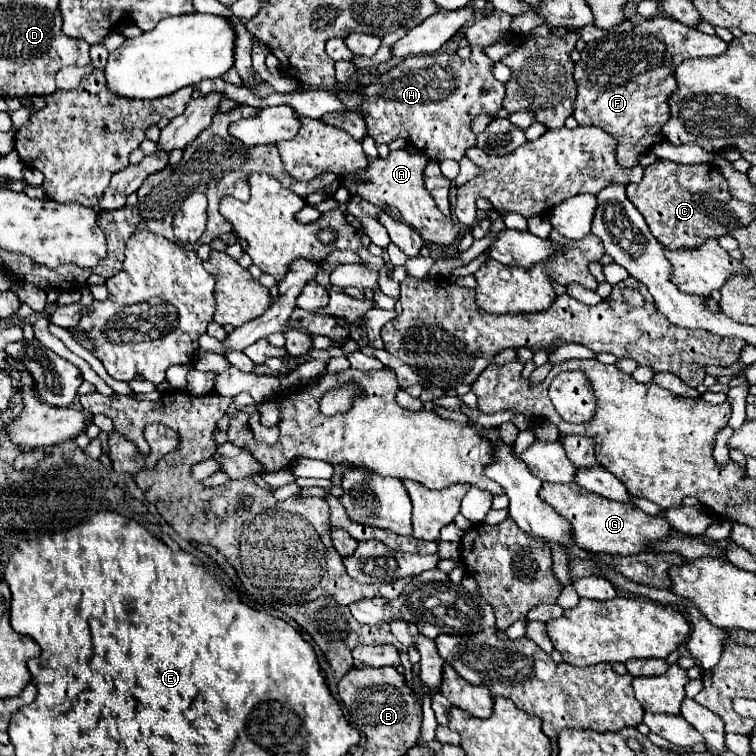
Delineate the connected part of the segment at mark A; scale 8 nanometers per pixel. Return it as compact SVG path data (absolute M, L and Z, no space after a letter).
M394 150L388 154L388 158L370 158L368 156L368 166L360 172L352 172L352 176L342 178L342 182L350 192L360 194L364 200L372 202L374 206L384 206L384 204L396 206L400 210L402 220L406 224L410 224L426 242L448 246L458 238L460 228L454 224L452 218L444 216L438 210L438 206L434 204L434 198L424 188L422 170L424 170L426 162L428 162L428 158L424 154L420 154L420 152L410 154L406 150L398 150L398 152Z

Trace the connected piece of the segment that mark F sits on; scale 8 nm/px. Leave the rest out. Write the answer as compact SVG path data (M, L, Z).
M656 16L644 20L642 24L634 26L632 32L622 34L606 34L602 38L602 54L600 64L576 64L574 78L578 82L578 96L574 104L574 118L580 126L598 126L616 140L616 162L622 168L630 168L638 164L638 156L648 152L652 144L662 142L662 124L670 118L670 110L666 104L668 94L676 88L674 68L686 60L696 56L718 56L728 48L728 44L720 36L710 36L680 24L668 16Z

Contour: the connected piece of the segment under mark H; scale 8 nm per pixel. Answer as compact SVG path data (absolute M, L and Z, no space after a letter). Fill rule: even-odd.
M484 46L472 48L472 56L468 60L462 60L458 54L418 54L404 58L400 64L396 64L392 70L384 72L382 78L370 86L362 86L366 94L366 104L362 104L358 110L364 114L364 120L368 124L368 134L376 140L376 144L390 144L394 138L410 140L414 148L424 152L430 160L442 162L446 158L450 160L462 160L466 156L468 148L476 146L476 134L472 132L472 120L480 114L496 116L502 108L504 98L504 84L498 82L492 76L494 60L484 52Z

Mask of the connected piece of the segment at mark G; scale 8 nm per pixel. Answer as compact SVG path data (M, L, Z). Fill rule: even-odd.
M542 484L540 498L570 522L574 544L588 552L606 552L620 556L638 554L646 550L648 542L666 538L672 528L662 516L644 514L634 504L606 500L598 494L586 492L586 488L580 488L578 484Z

